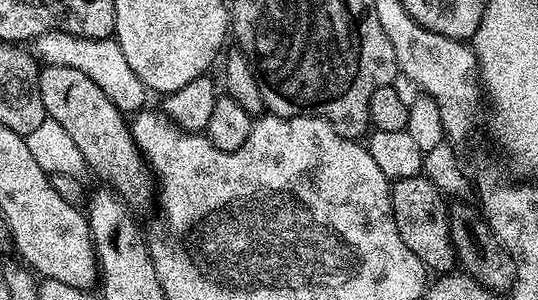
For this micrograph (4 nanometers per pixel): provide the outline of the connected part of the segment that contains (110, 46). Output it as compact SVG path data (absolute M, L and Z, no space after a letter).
M55 29L35 38L30 49L44 65L74 67L74 71L82 71L82 75L94 79L94 83L98 83L98 87L106 91L106 99L110 99L110 103L114 103L114 107L118 107L125 115L135 115L147 106L144 104L150 98L150 90L144 86L142 79L138 79L138 75L134 75L134 71L130 71L130 63L126 63L122 47L112 37L86 39Z

